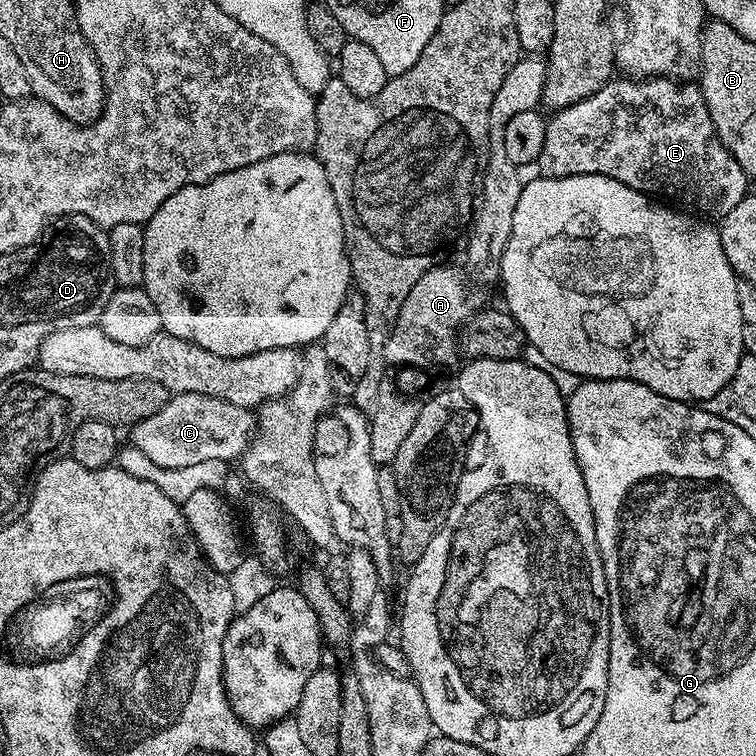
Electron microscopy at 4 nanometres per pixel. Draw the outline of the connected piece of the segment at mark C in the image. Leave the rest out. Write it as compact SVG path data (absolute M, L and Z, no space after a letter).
M175 393L158 414L150 414L150 418L142 418L142 422L131 425L131 447L142 450L150 462L158 462L158 466L177 468L178 466L194 466L194 462L210 462L223 460L225 462L239 461L248 442L254 435L254 416L251 411L234 406L230 402L222 402L222 398L210 398L206 394Z

